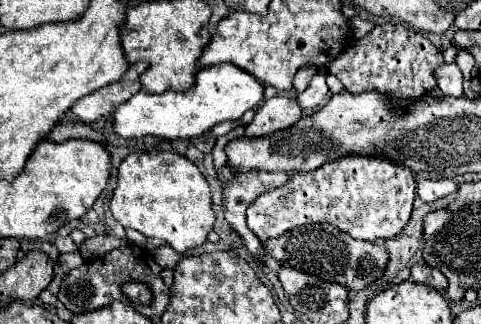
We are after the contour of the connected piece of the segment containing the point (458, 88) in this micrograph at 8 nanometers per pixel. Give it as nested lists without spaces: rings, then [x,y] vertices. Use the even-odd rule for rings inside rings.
[[[442,64],[438,70],[434,70],[434,78],[438,88],[446,96],[462,96],[464,94],[464,76],[456,64]]]

